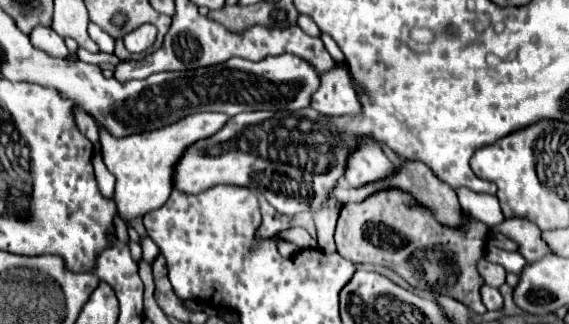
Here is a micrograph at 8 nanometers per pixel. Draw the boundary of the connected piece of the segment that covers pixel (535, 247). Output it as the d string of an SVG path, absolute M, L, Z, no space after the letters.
M510 218L510 220L504 220L502 224L498 224L494 230L508 236L512 242L516 242L520 248L520 254L526 258L528 264L538 262L544 256L552 254L550 246L542 238L542 230L536 224L532 224L530 220L526 222L524 218Z

